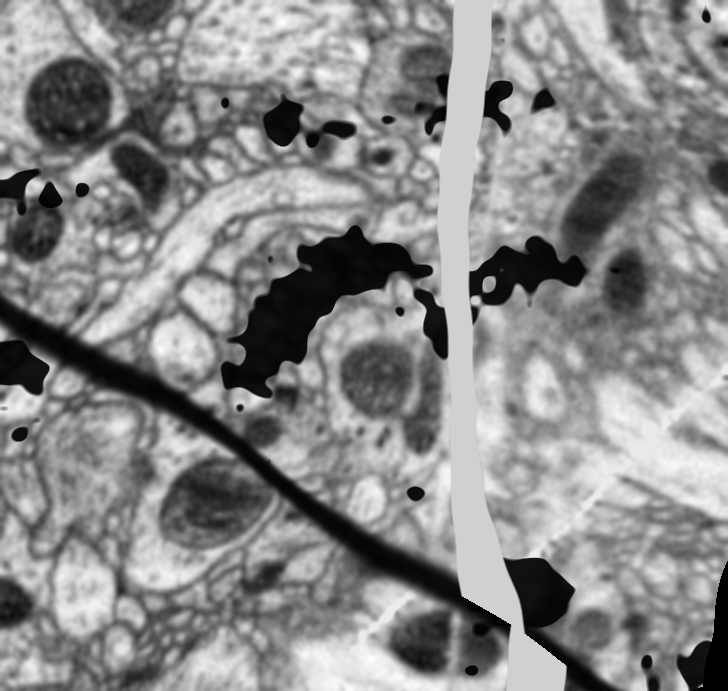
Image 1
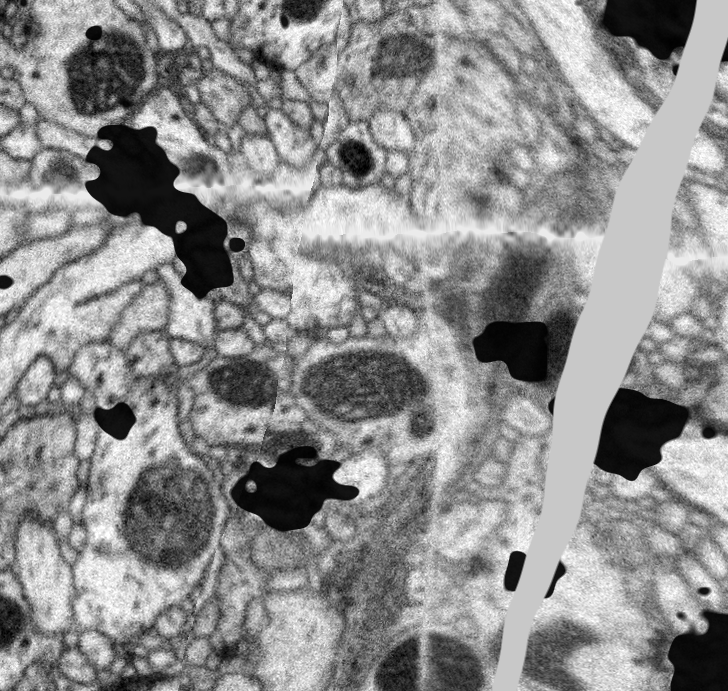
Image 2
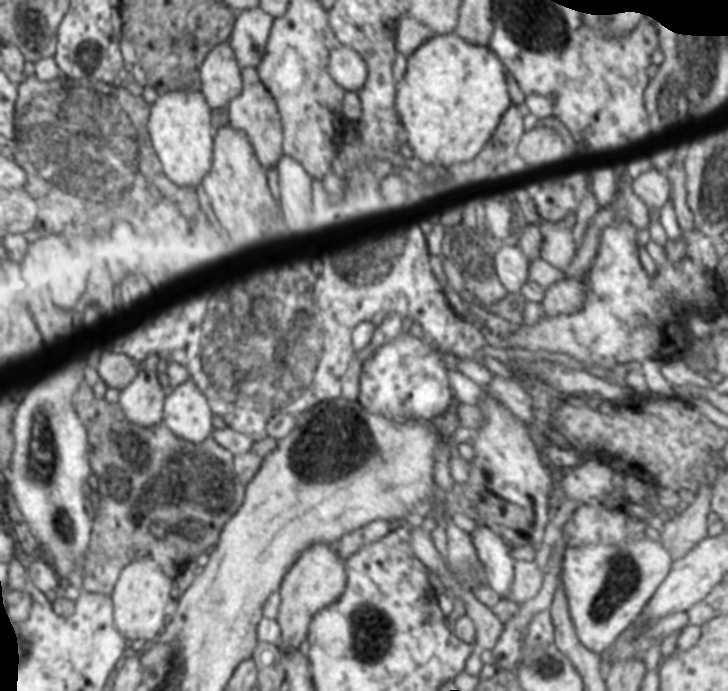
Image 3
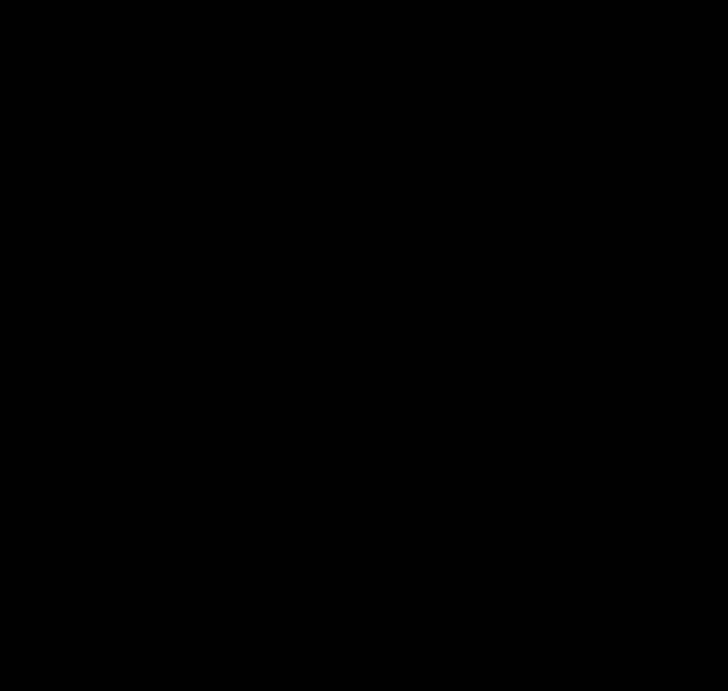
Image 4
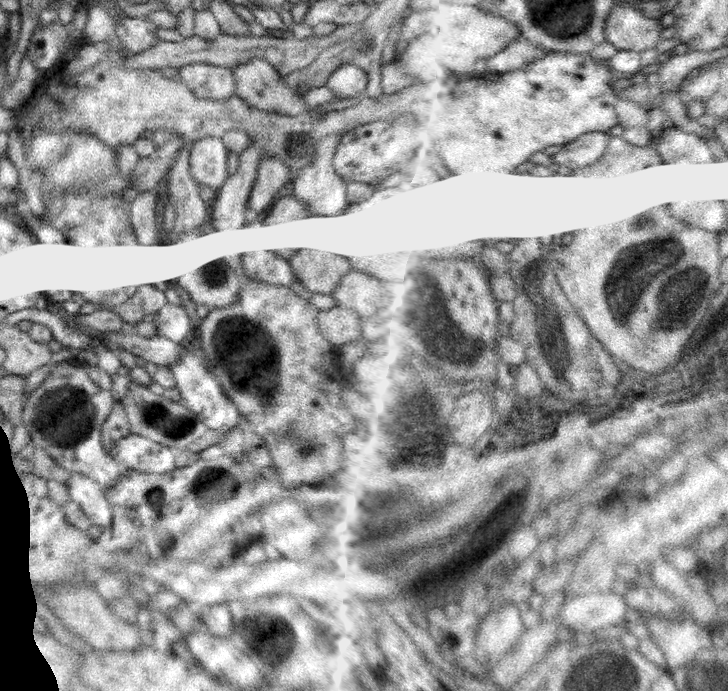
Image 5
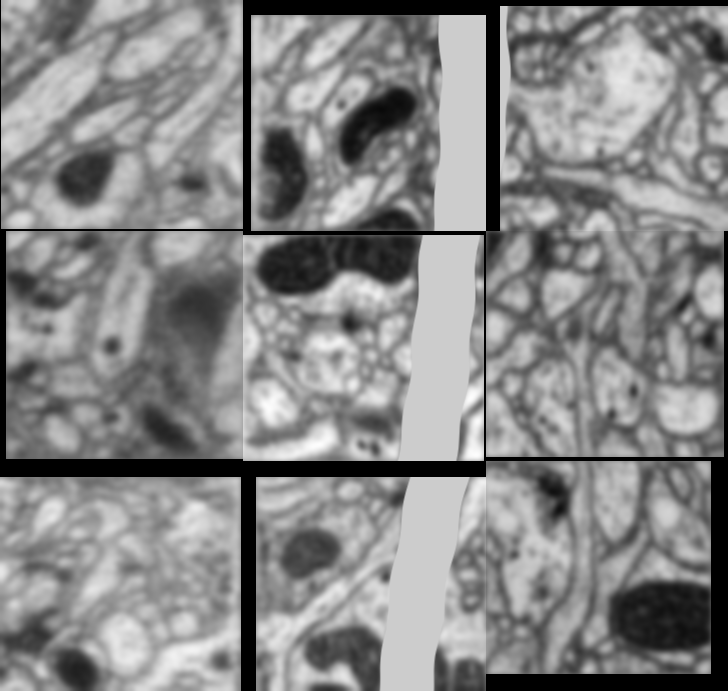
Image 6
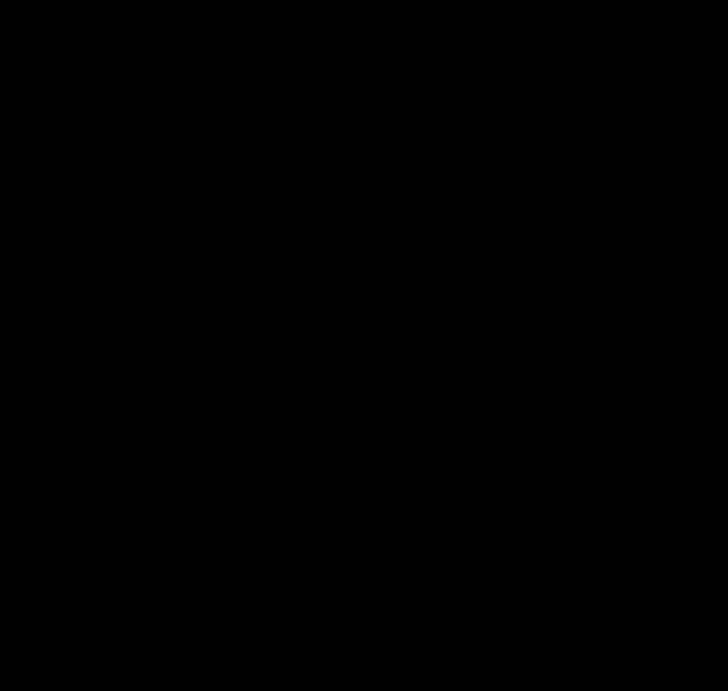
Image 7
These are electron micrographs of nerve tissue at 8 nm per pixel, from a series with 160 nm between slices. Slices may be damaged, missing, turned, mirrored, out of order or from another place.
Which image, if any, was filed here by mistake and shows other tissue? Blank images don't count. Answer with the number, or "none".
3

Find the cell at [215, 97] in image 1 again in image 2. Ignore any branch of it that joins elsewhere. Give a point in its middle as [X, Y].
[221, 95]

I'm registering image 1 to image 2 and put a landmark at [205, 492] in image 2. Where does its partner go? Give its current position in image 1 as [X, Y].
[260, 489]

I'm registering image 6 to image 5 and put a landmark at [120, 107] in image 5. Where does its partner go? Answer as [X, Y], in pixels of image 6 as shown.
[657, 150]

